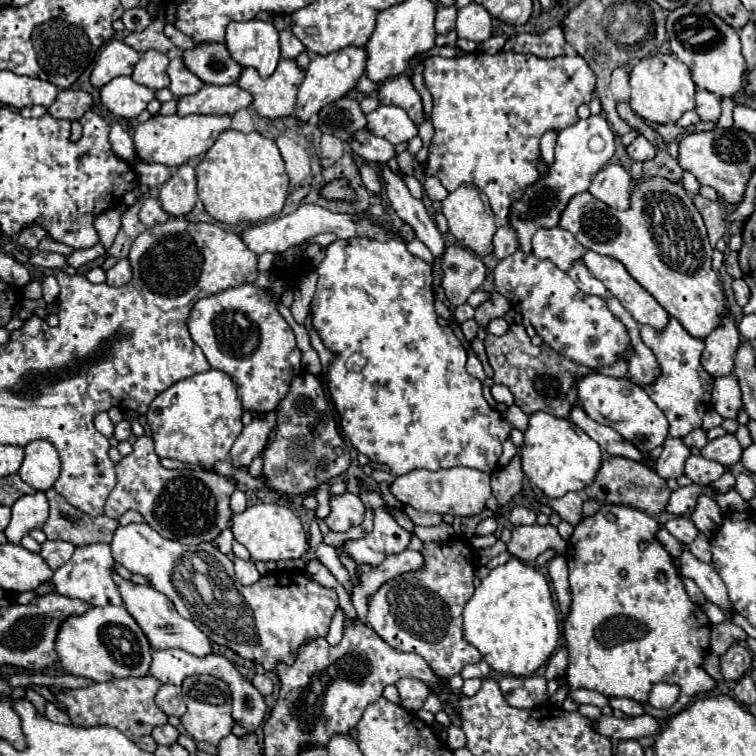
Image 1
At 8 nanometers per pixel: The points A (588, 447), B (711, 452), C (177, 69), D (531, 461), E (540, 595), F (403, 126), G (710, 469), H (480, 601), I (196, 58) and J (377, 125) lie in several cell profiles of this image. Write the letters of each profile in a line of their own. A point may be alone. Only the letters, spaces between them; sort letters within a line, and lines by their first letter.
A D
B
C
E H
F J
G
I

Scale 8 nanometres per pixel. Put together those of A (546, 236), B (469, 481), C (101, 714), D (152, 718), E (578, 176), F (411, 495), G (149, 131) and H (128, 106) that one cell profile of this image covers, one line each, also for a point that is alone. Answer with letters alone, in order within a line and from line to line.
A
B F
C D
E
G
H

